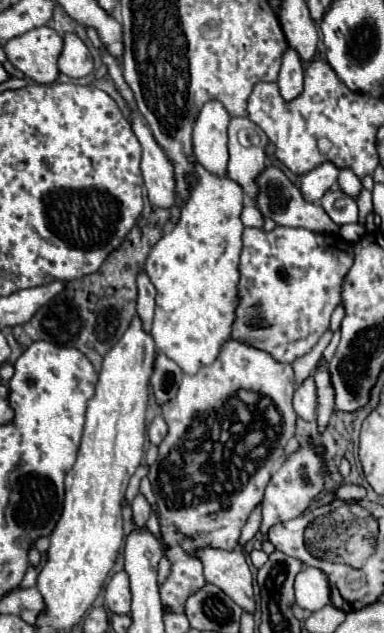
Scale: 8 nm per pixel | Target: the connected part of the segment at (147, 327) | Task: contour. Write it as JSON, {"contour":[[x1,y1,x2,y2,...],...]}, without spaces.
{"contour":[[145,273,137,277,137,287,139,287,139,297,137,297,137,315,143,323,143,331,151,331,151,319,153,319,153,307,155,307,155,287,149,281]]}

